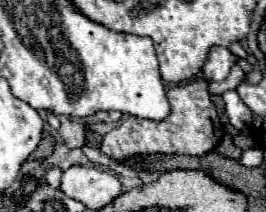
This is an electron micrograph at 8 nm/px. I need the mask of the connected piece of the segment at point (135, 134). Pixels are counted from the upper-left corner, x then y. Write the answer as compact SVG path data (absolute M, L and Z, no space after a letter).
M194 79L168 89L170 115L162 121L150 121L140 117L128 117L118 125L118 129L104 135L100 151L112 159L128 159L132 155L154 155L154 153L184 153L184 155L204 155L212 151L220 137L216 125L222 125L218 111L208 93L208 81Z

